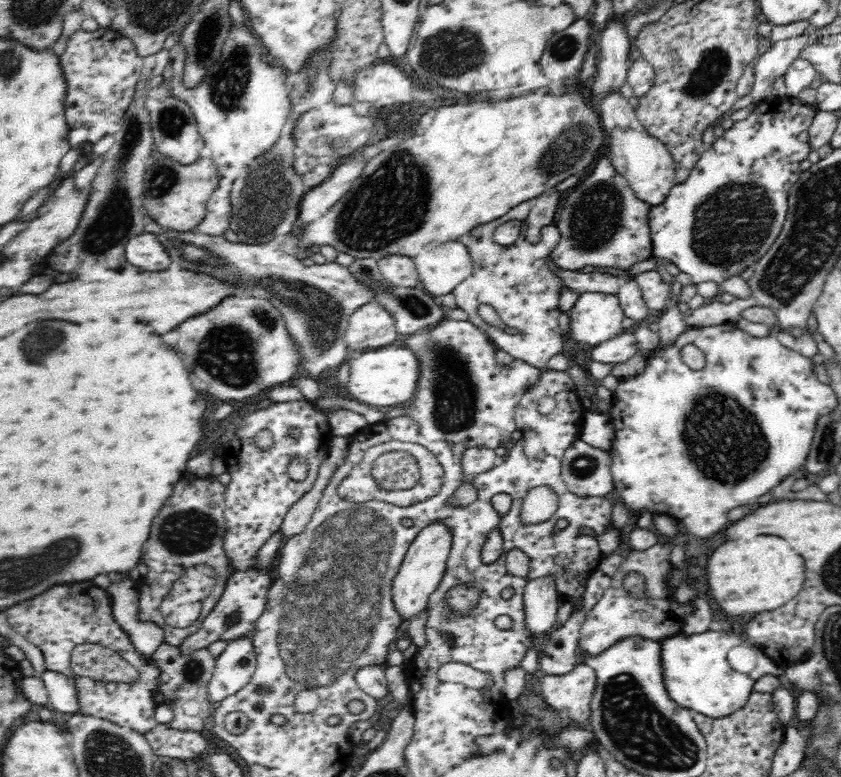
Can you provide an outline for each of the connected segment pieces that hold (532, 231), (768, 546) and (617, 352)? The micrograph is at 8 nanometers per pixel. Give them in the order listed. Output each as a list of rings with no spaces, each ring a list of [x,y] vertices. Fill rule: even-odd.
[[[541,194],[532,199],[532,206],[528,213],[526,225],[526,238],[534,243],[539,240],[541,236],[541,228],[552,225],[554,219],[555,208],[558,208],[558,200],[562,194]]]
[[[760,536],[754,542],[726,542],[718,546],[708,560],[708,584],[716,606],[726,616],[740,614],[770,614],[782,618],[784,606],[796,604],[794,596],[804,584],[804,560],[788,548],[788,542],[778,536]]]
[[[622,332],[614,338],[608,338],[604,342],[594,344],[591,350],[592,360],[610,364],[610,362],[626,362],[630,360],[638,350],[637,341],[633,333]]]

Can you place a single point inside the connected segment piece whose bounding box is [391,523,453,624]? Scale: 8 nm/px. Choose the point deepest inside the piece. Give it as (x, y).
(422, 569)

